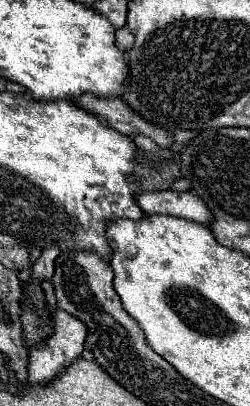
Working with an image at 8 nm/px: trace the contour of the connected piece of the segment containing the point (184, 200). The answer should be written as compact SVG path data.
M144 191L138 195L138 203L148 215L172 215L202 225L208 225L214 219L208 205L190 191Z

